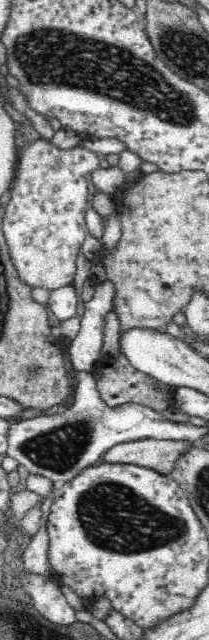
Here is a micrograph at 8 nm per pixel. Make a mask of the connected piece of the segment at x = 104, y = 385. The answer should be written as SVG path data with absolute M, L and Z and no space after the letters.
M120 347L116 356L101 356L96 362L93 362L89 373L95 378L100 399L108 408L118 408L122 404L139 404L162 414L162 412L166 412L168 408L174 406L174 390L176 388L170 386L162 388L162 384L158 382L158 379L140 372L132 366L132 363L126 358Z

